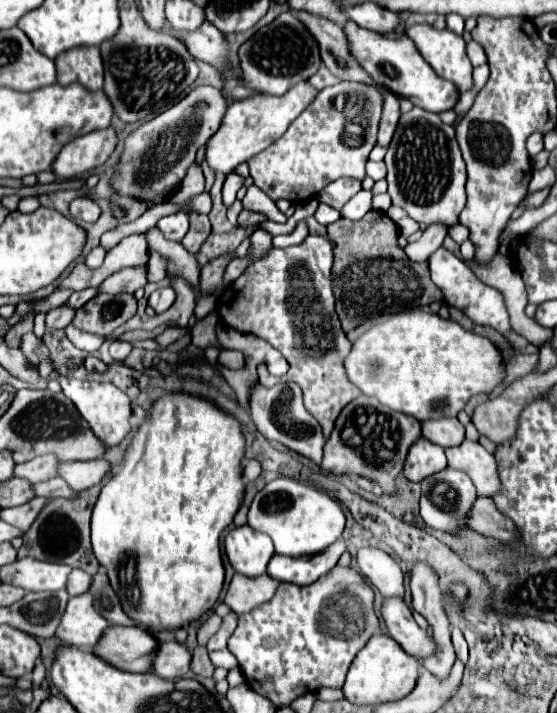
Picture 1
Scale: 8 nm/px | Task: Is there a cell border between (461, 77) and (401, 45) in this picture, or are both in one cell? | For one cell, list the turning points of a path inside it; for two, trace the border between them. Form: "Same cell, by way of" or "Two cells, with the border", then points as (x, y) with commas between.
Two cells, with the border (404, 33), (407, 38), (410, 38), (415, 43), (419, 54), (425, 58), (431, 65), (431, 68), (441, 78), (450, 80), (455, 84), (460, 93)

